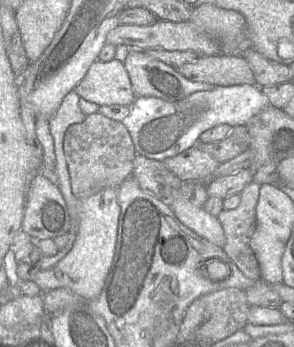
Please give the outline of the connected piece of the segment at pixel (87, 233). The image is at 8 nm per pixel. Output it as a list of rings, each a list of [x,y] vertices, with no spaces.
[[[116,187],[104,188],[79,200],[78,232],[72,248],[54,267],[40,269],[30,275],[28,281],[35,282],[42,292],[66,288],[90,301],[100,295],[114,260],[120,216],[118,190]]]

